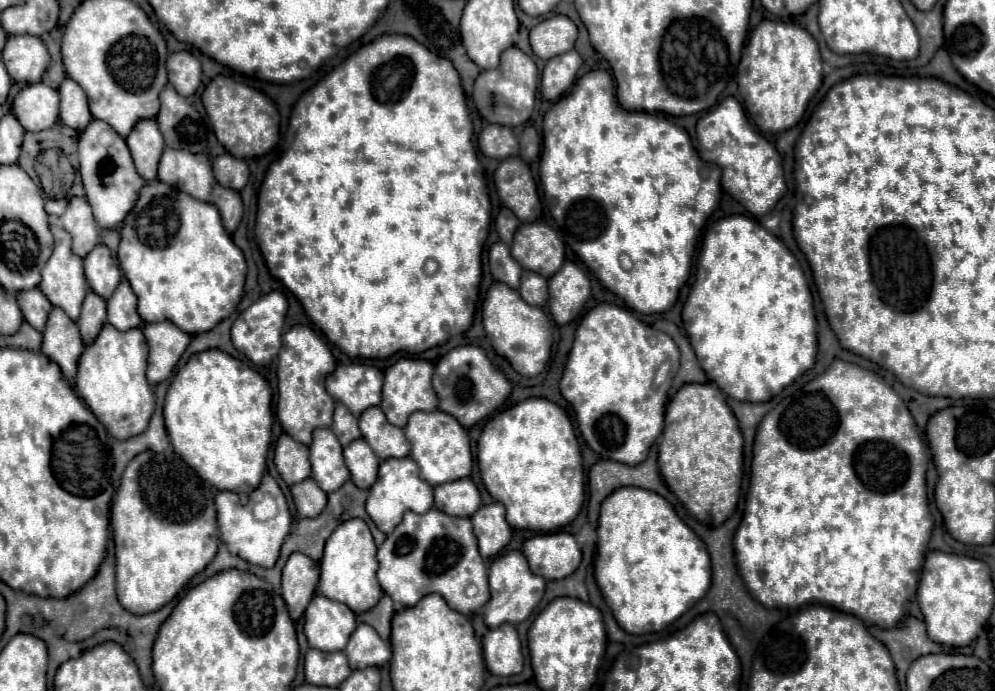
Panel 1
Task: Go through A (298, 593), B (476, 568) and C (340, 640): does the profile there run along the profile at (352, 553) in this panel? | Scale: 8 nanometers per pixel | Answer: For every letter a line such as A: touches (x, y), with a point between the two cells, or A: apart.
A: touches (319, 577)
B: touches (376, 572)
C: touches (337, 600)

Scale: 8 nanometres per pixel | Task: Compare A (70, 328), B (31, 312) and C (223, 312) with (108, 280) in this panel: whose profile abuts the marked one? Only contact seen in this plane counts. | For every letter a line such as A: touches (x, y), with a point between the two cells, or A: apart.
A: apart
B: apart
C: touches (119, 267)

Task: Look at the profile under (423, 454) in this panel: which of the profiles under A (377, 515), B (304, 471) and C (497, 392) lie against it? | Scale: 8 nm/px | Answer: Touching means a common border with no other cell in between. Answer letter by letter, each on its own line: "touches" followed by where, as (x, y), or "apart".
A: touches (419, 472)
B: apart
C: touches (453, 417)

